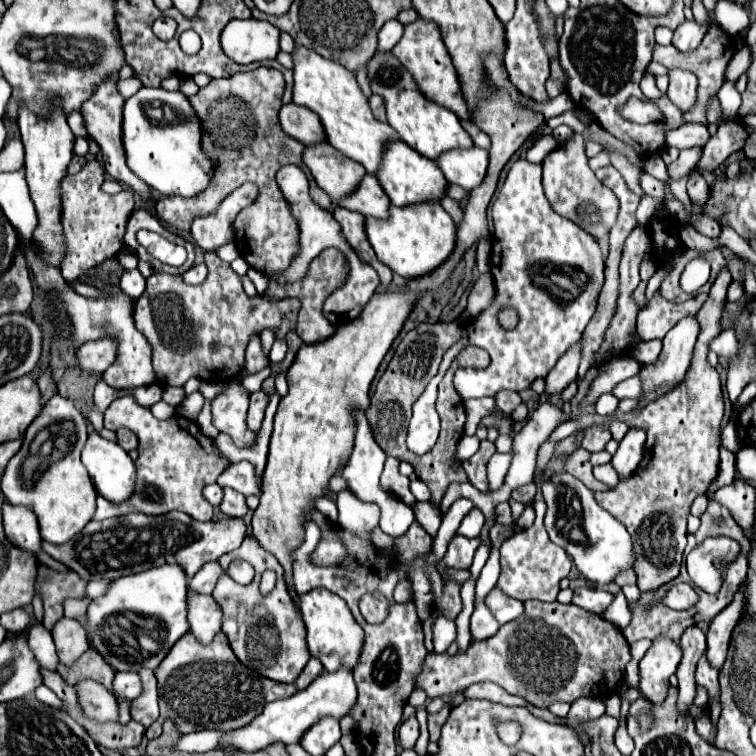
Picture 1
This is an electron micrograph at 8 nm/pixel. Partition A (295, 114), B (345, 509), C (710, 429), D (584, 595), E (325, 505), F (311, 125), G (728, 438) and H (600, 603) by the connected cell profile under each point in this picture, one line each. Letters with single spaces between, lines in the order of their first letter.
A F
B
C
D H
E
G

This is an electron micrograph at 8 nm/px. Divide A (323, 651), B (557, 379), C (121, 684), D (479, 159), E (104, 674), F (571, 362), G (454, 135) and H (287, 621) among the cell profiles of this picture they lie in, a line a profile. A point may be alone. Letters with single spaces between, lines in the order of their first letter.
A
B F
C
D
E
G
H

